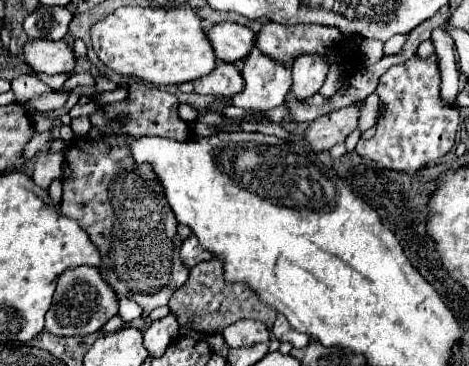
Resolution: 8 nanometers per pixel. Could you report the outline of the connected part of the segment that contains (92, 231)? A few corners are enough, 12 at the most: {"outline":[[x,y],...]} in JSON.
{"outline":[[136,82],[64,158],[60,212],[148,318],[188,270],[176,218],[126,134],[190,138]]}

